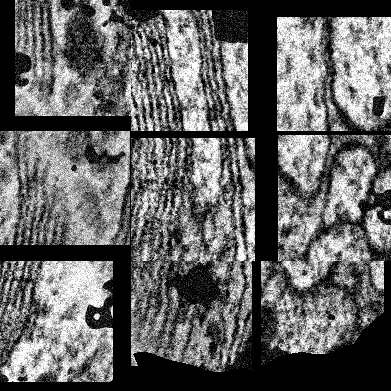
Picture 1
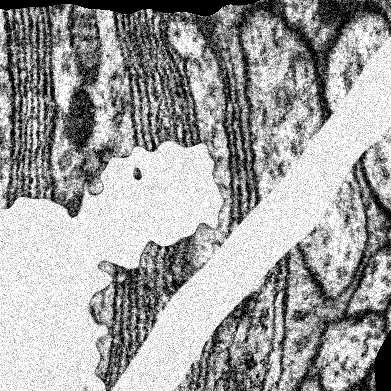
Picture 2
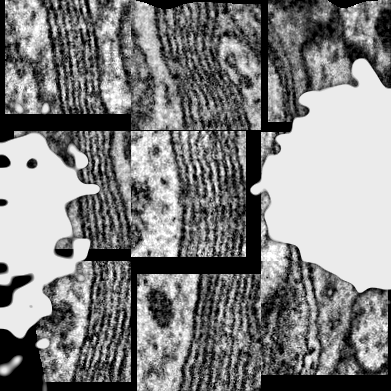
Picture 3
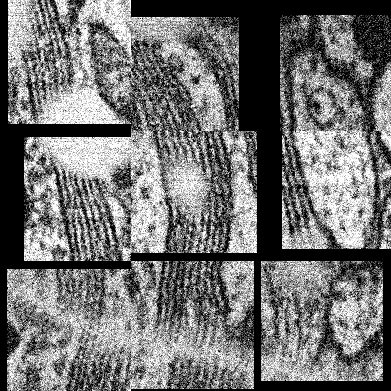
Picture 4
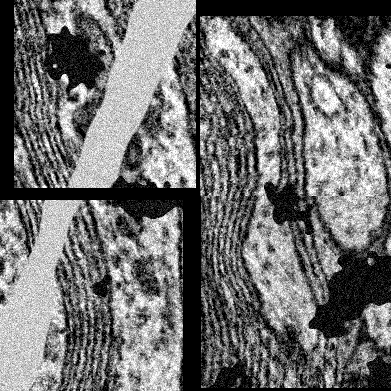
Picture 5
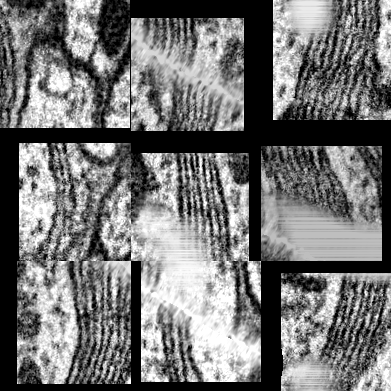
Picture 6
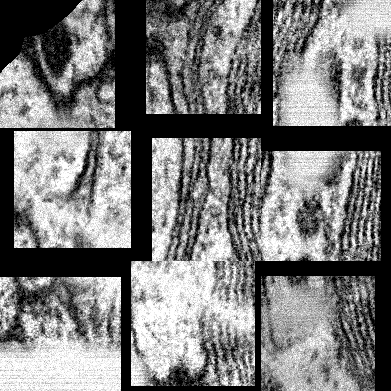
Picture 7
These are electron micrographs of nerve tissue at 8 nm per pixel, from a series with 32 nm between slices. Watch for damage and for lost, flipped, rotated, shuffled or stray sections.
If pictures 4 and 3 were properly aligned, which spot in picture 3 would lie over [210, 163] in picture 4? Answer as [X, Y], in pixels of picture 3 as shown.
[224, 181]

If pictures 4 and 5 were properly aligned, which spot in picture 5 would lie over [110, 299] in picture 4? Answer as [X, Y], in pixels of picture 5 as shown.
[120, 293]

